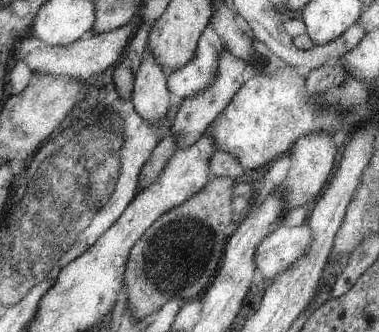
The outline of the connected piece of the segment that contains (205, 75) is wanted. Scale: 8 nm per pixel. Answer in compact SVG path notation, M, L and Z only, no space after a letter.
M202 35L193 60L181 69L168 72L168 90L180 100L204 93L213 86L217 78L220 56L210 40Z

